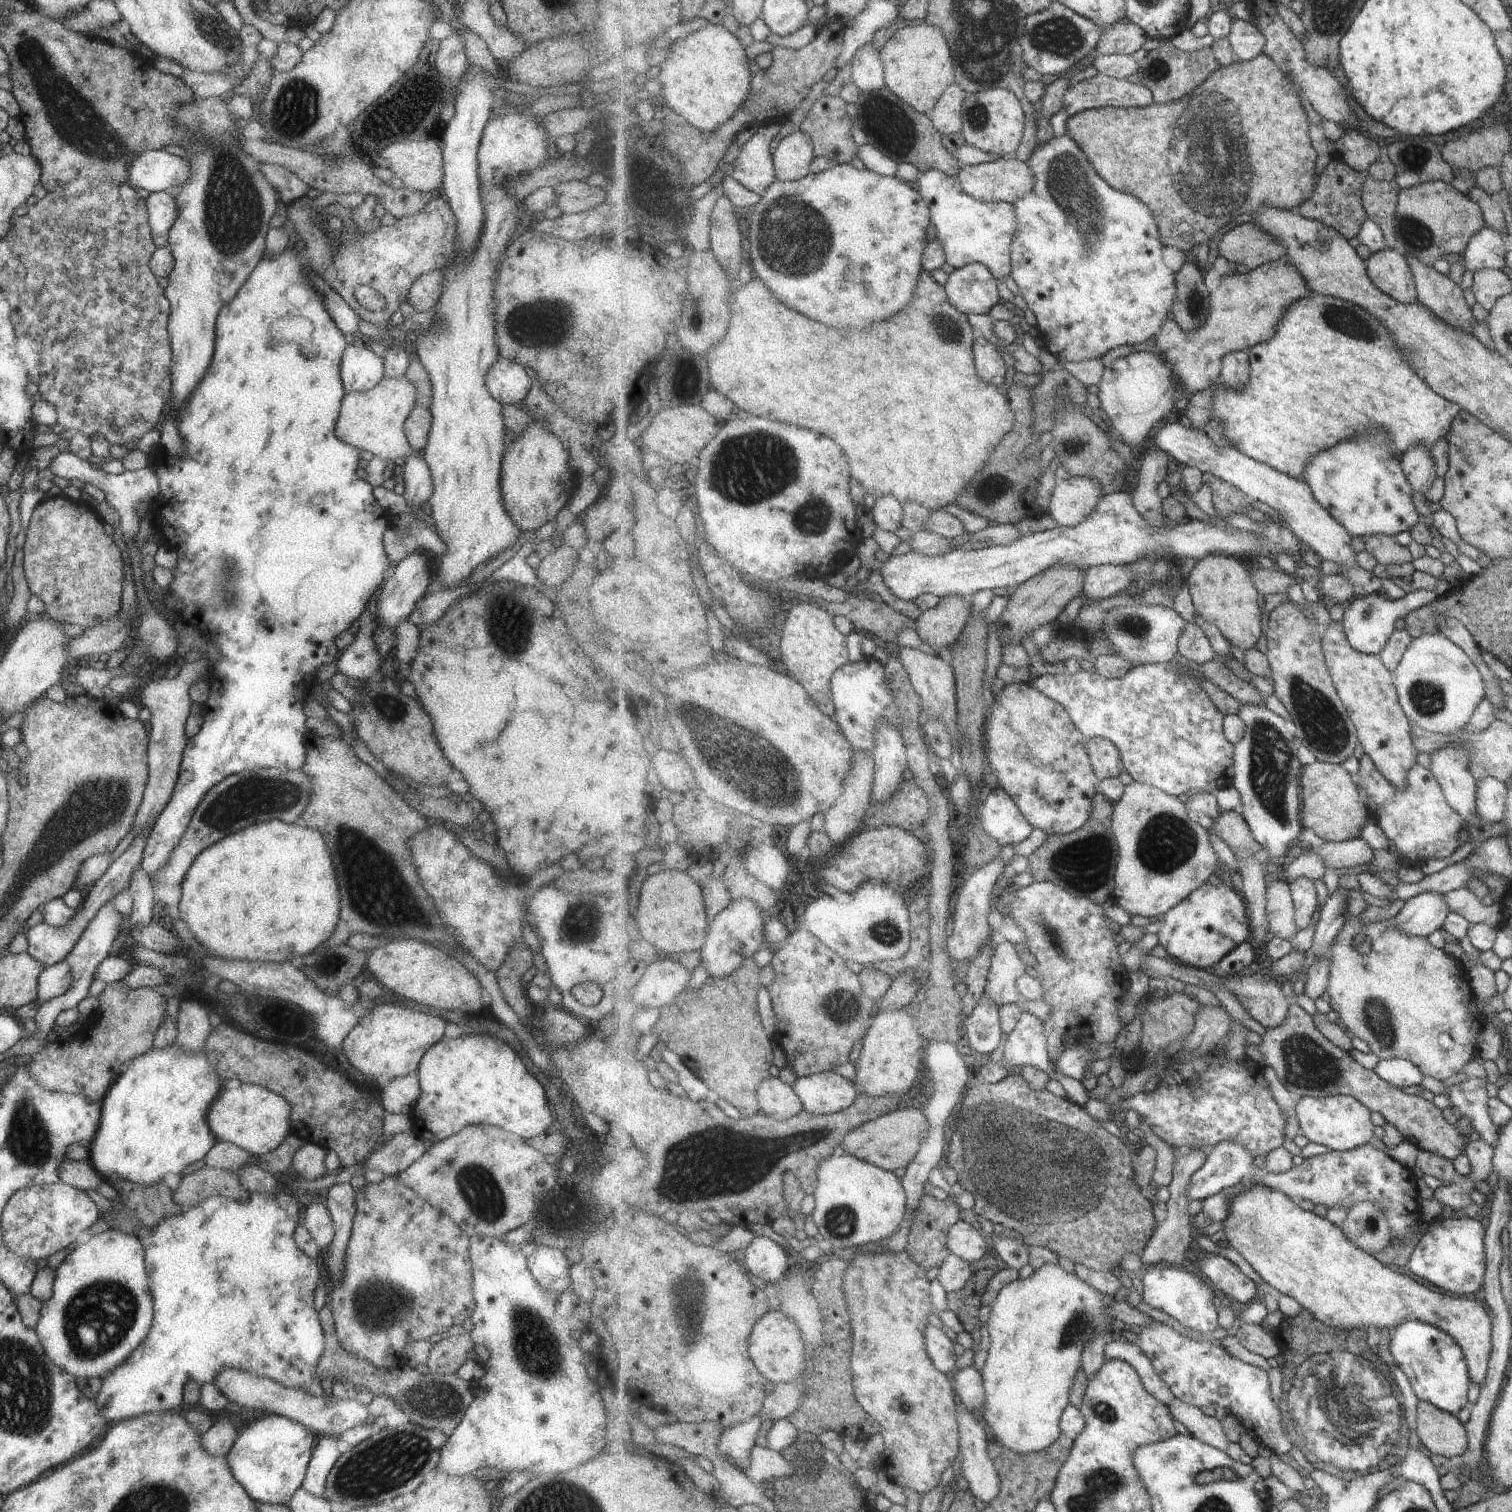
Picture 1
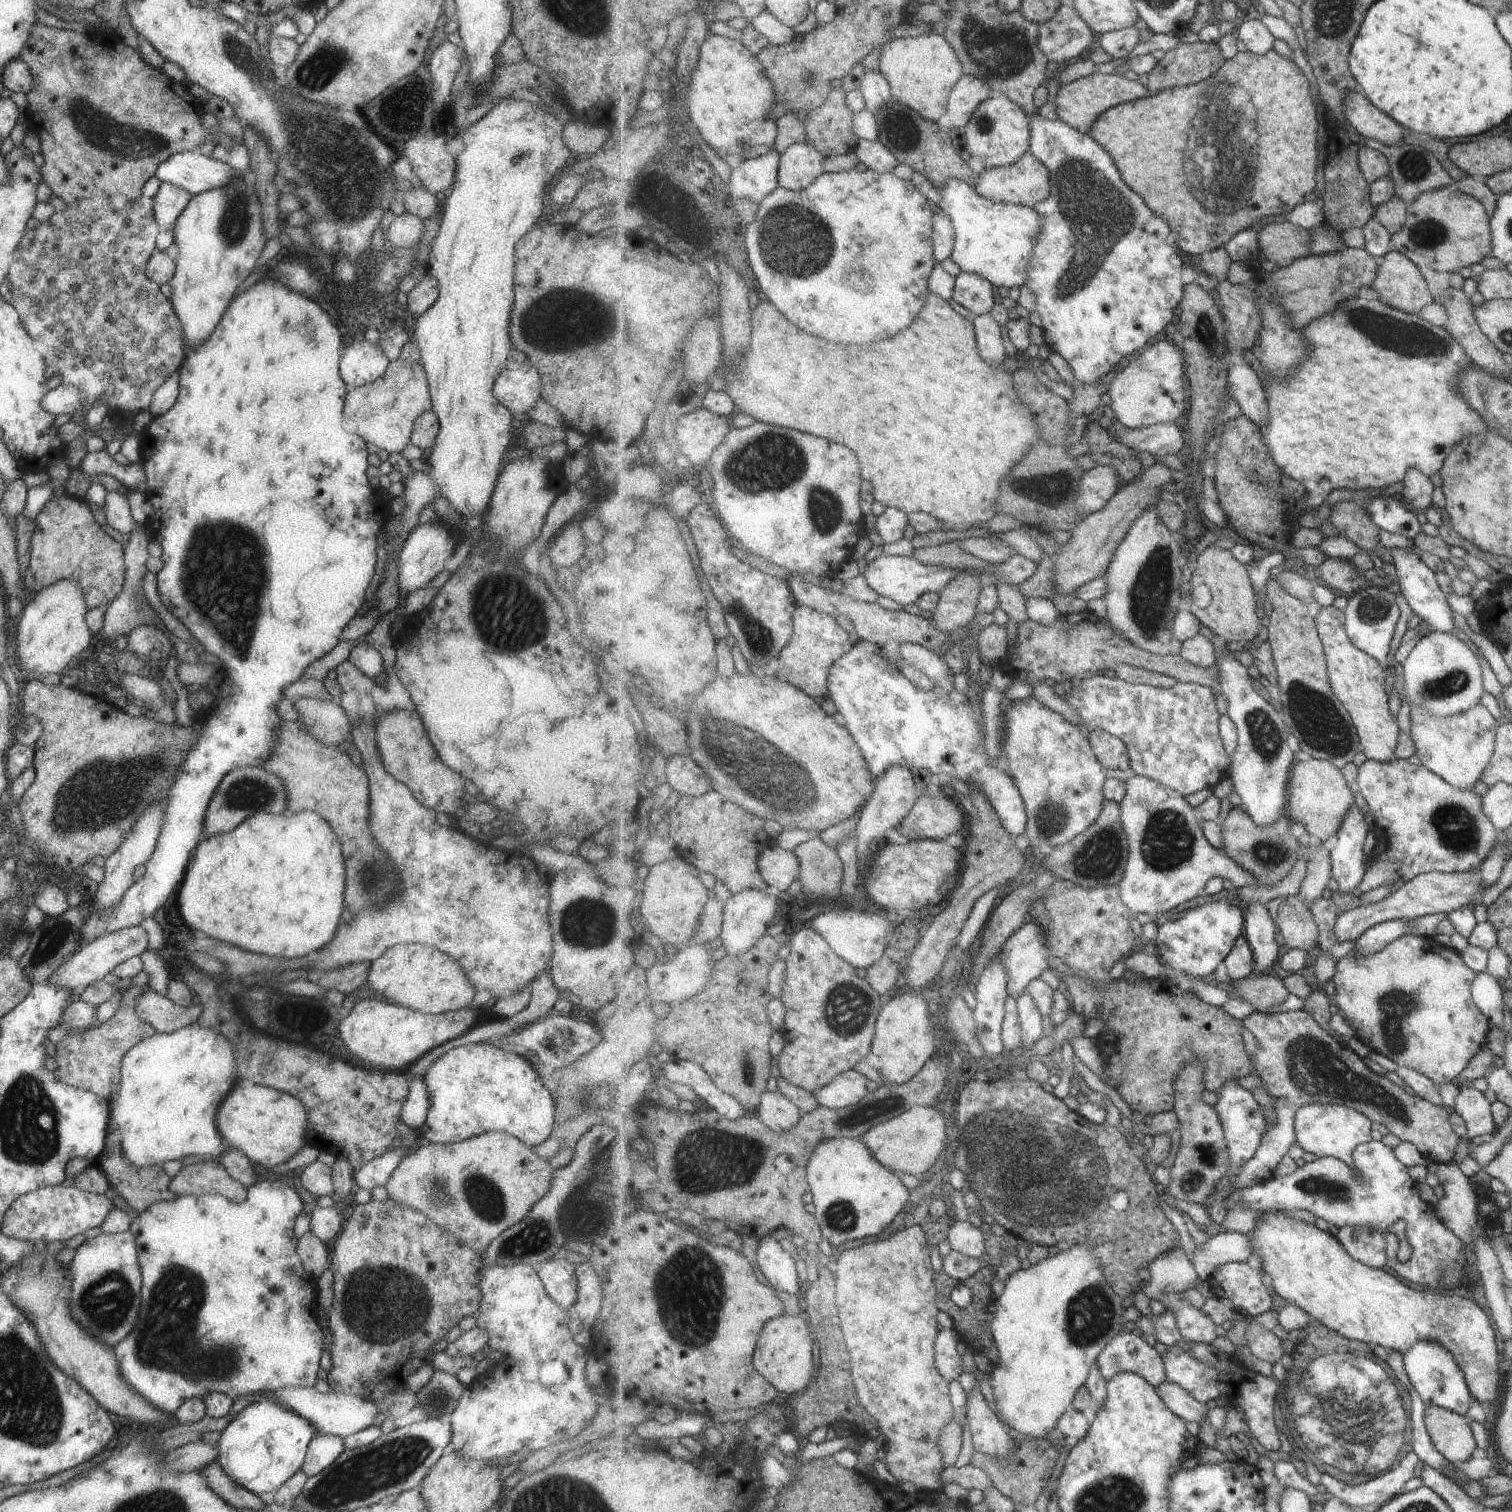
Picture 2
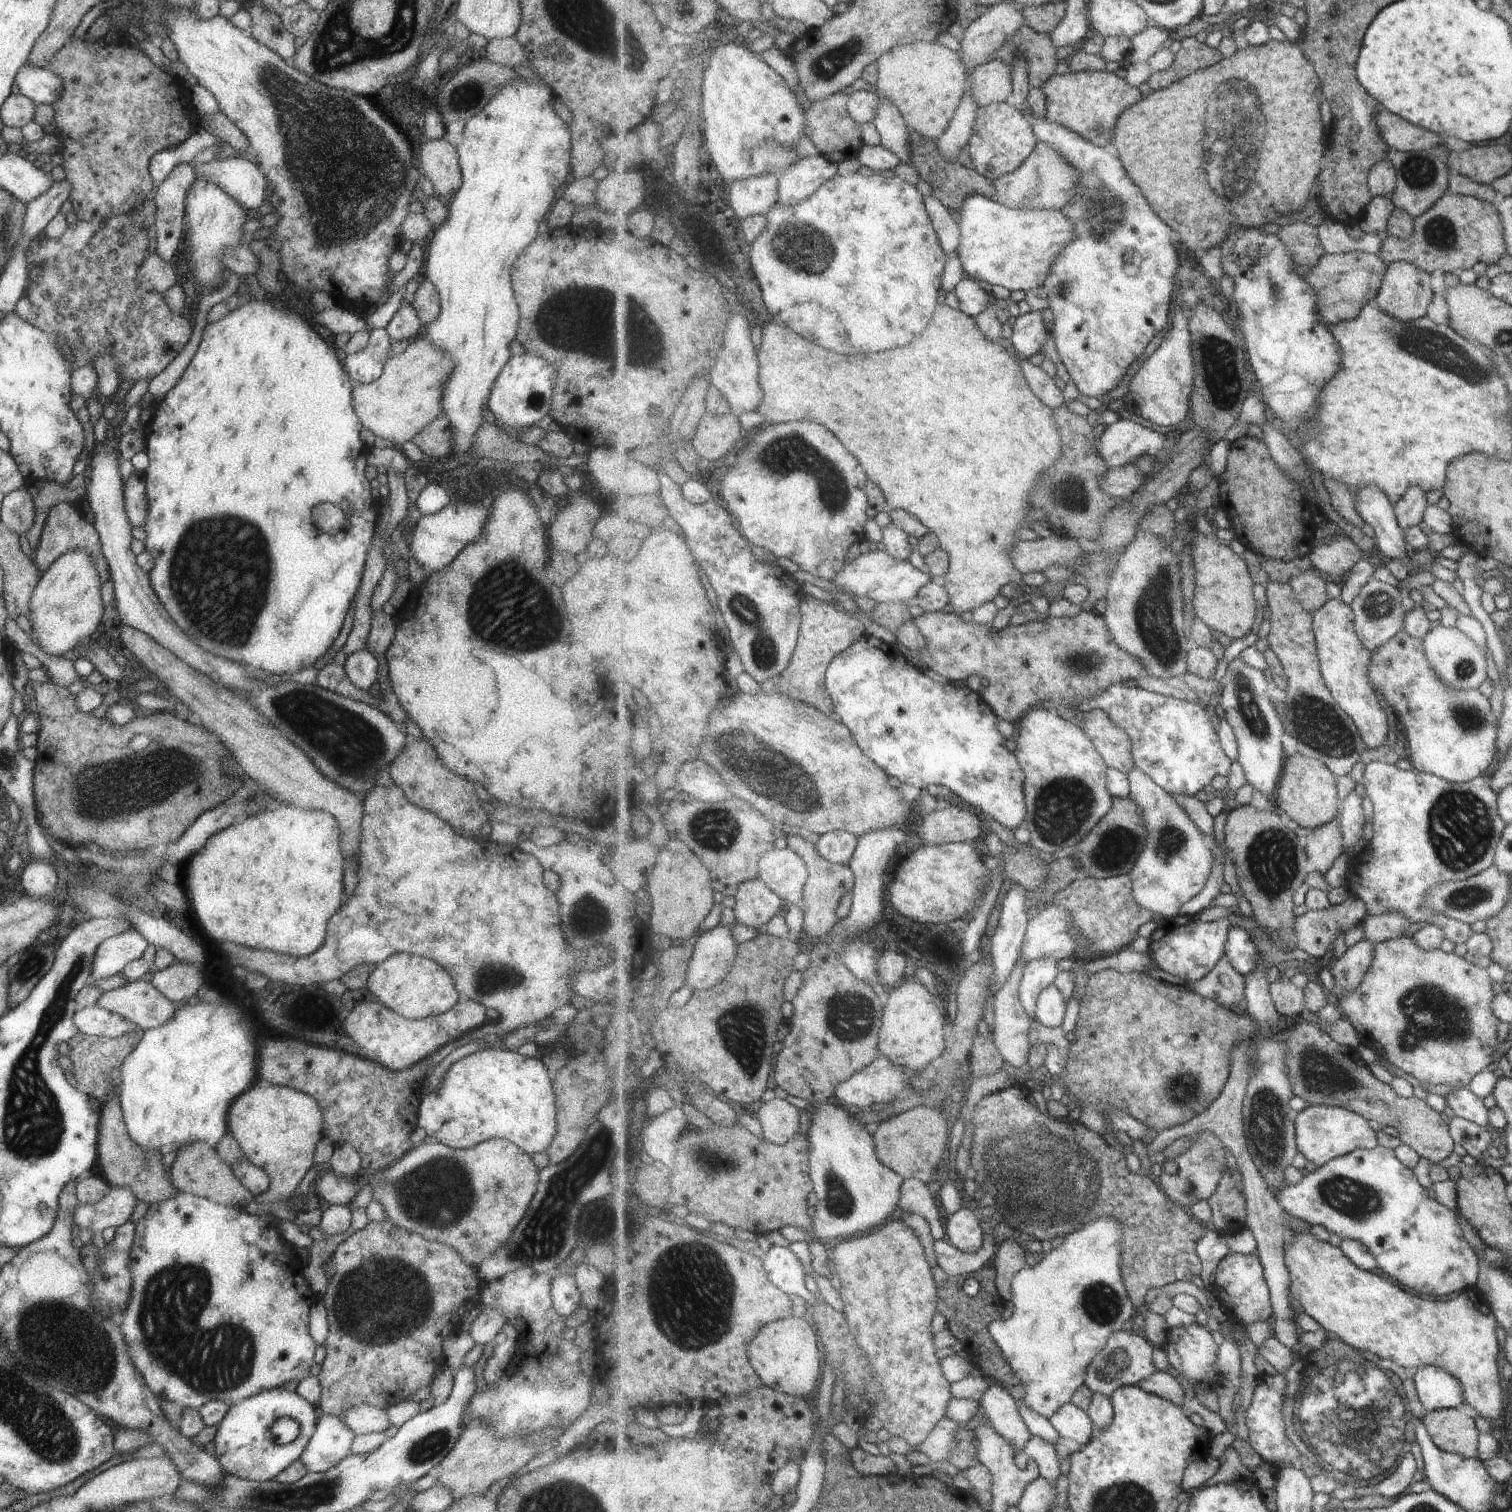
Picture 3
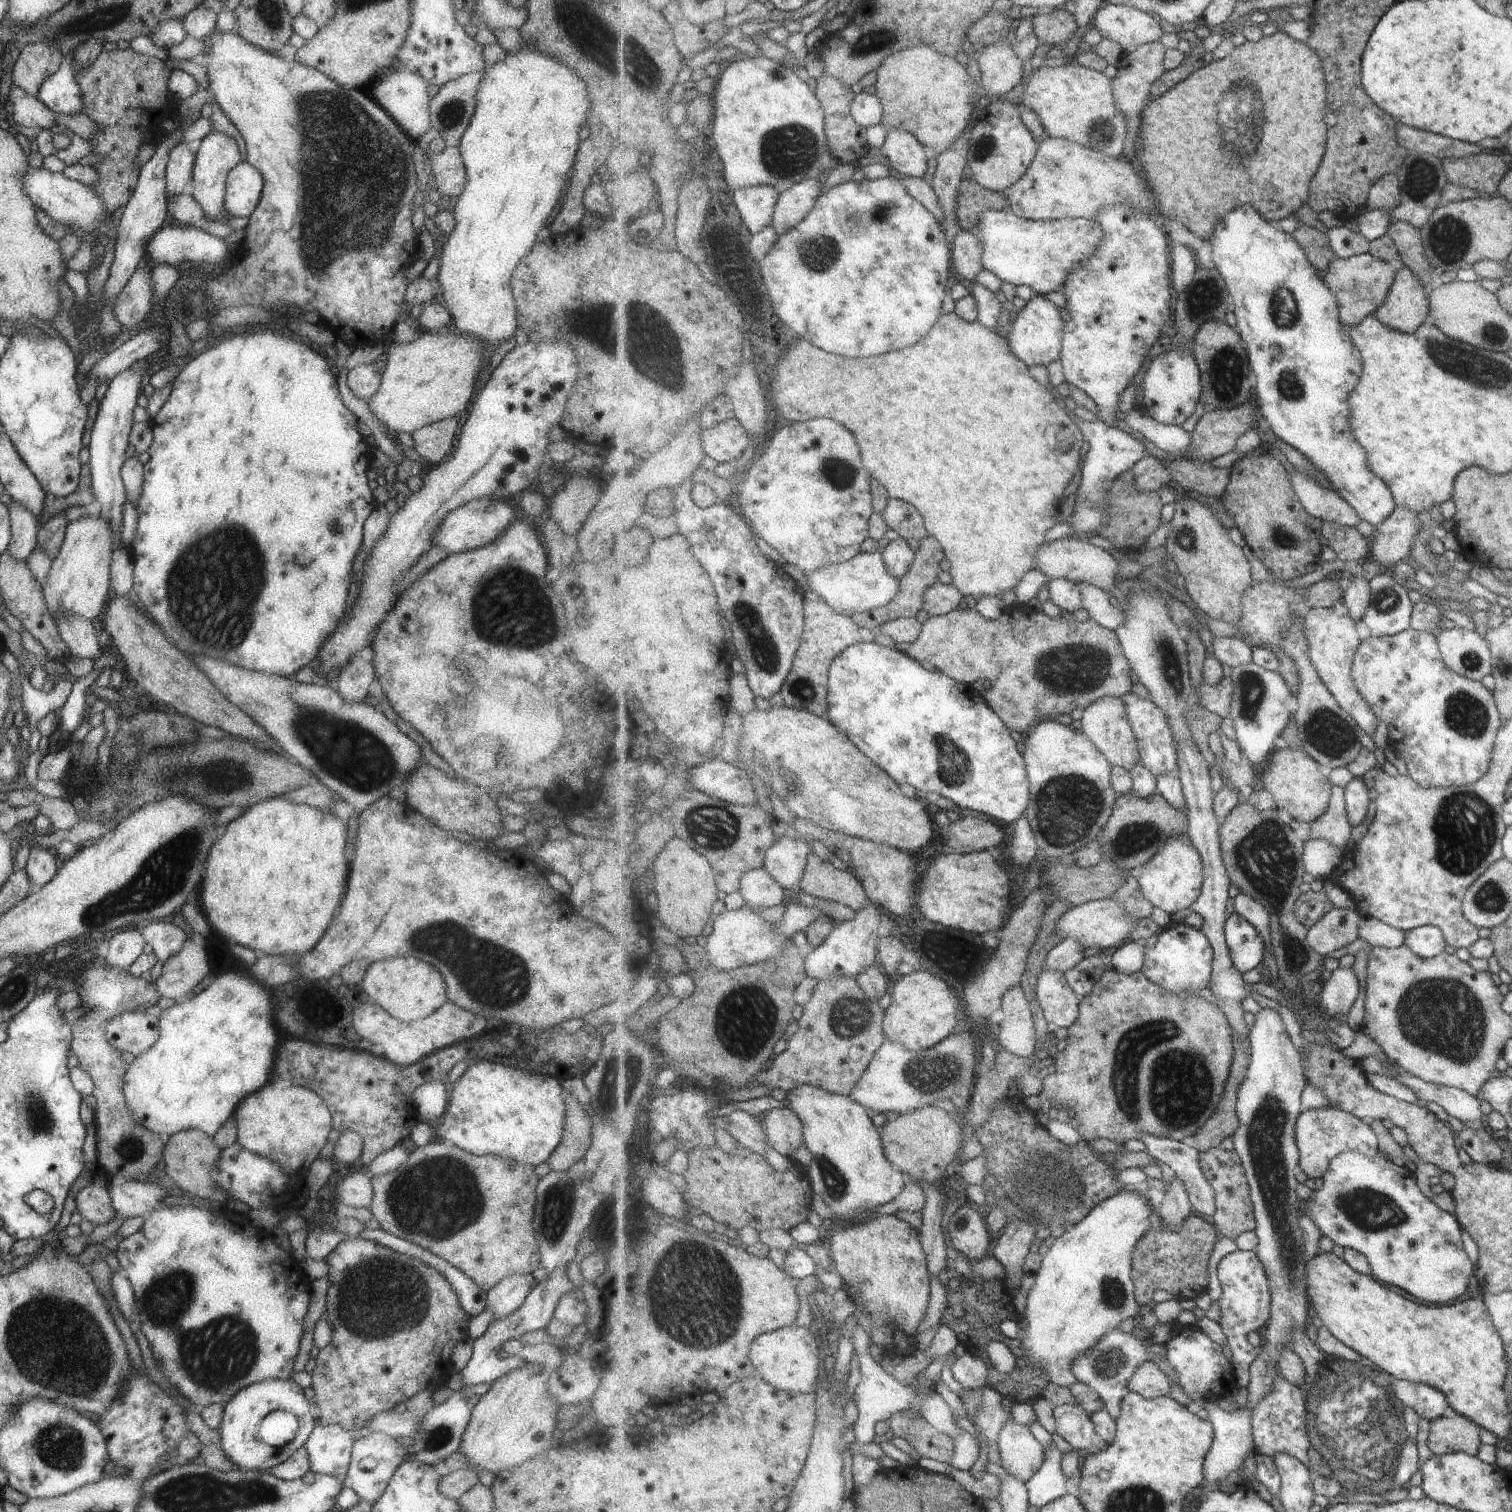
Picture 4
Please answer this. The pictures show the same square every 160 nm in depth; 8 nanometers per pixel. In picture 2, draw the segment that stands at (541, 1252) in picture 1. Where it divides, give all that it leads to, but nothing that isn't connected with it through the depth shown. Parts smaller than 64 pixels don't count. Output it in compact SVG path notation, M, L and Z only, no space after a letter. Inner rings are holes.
M559 1256L537 1266L535 1270L551 1300L562 1309L571 1310L576 1299L574 1266Z

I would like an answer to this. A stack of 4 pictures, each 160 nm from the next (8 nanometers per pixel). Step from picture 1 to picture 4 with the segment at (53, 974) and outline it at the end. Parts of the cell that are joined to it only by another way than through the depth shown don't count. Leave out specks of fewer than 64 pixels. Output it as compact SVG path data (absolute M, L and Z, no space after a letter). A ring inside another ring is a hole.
M134 927L116 931L107 938L107 954L103 958L103 964L107 964L116 970L125 970L144 948L144 938L138 929Z

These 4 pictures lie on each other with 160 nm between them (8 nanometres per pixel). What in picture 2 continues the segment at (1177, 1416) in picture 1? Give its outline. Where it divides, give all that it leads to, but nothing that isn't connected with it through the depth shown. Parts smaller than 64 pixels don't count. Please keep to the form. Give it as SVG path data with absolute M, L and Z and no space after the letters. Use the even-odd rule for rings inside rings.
M1167 1379L1156 1390L1163 1402L1166 1402L1167 1406L1186 1422L1197 1422L1199 1425L1205 1422L1205 1418L1208 1418L1208 1409L1205 1403L1193 1398L1189 1392L1173 1381Z

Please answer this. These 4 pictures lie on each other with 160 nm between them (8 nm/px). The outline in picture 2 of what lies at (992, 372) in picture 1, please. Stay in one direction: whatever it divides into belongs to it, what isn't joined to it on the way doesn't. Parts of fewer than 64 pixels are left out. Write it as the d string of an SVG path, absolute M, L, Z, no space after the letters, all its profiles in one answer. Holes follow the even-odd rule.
M991 314L976 316L973 323L981 356L988 363L1001 366L1005 356L1008 356L1001 338L1001 326Z

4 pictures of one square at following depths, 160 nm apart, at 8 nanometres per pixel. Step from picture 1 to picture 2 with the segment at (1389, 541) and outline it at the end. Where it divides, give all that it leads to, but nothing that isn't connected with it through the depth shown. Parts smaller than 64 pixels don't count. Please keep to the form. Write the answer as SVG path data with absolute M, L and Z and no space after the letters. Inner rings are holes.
M1360 501L1337 503L1329 519L1335 530L1340 530L1340 535L1353 540L1362 551L1375 554L1375 548L1380 546L1380 529L1365 514Z

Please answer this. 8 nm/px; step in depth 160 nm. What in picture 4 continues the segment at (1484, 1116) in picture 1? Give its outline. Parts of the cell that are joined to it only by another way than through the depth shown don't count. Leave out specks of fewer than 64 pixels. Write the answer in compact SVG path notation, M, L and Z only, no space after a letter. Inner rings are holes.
M1376 1056L1361 1060L1365 1072L1385 1075L1394 1078L1414 1093L1417 1099L1423 1102L1433 1102L1443 1108L1449 1117L1463 1122L1475 1123L1482 1121L1481 1106L1477 1097L1472 1097L1461 1089L1455 1087L1444 1087L1433 1083L1423 1082L1415 1075L1409 1074L1407 1070L1393 1063L1386 1063Z

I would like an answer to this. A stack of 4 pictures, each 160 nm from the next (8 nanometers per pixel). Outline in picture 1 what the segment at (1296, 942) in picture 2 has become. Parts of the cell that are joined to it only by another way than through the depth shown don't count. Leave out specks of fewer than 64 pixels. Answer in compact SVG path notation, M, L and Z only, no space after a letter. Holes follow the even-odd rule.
M1273 882L1267 888L1267 906L1265 906L1265 920L1267 920L1267 932L1271 932L1274 937L1284 939L1285 941L1290 941L1297 936L1297 924L1295 924L1295 902L1291 893L1291 886L1289 882Z

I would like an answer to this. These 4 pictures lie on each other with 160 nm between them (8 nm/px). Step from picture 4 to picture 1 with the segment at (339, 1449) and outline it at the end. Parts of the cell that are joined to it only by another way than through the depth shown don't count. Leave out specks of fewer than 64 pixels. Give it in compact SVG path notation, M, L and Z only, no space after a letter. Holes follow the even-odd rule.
M320 1435L319 1442L313 1448L305 1478L301 1484L301 1488L313 1496L322 1497L325 1492L327 1474L340 1456L339 1450L336 1448L337 1441L335 1437L324 1438Z

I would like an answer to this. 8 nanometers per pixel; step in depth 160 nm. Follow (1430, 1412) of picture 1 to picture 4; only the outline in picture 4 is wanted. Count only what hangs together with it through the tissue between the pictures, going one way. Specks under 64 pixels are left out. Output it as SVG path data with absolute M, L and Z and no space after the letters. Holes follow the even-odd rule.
M1449 1413L1429 1421L1427 1448L1432 1455L1464 1452L1475 1457L1481 1442L1479 1427L1466 1416Z

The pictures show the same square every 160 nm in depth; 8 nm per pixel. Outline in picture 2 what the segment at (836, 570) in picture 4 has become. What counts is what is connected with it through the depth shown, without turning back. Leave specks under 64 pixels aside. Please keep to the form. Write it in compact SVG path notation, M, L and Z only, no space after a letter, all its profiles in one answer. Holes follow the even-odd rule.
M880 554L868 565L863 564L862 576L866 583L878 595L886 596L901 605L915 605L925 593L939 593L951 581L955 580L957 569L944 568L940 565L925 565L914 557Z

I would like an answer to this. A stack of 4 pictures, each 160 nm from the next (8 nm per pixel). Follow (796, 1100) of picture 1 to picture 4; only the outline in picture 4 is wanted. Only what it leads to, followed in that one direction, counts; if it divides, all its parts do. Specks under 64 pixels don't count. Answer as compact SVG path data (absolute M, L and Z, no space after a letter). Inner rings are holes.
M789 1106L773 1109L762 1117L765 1132L774 1150L788 1158L795 1158L804 1145L804 1128L798 1114Z

